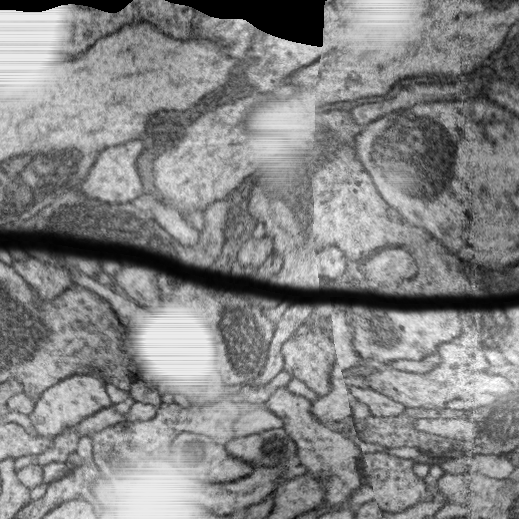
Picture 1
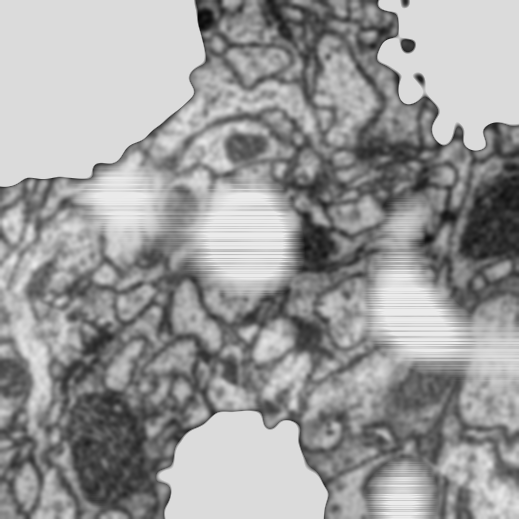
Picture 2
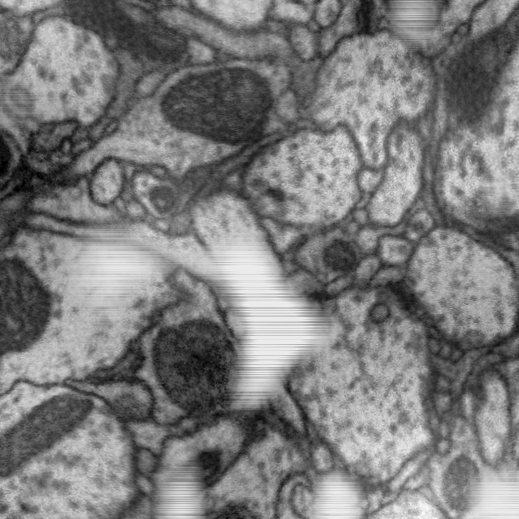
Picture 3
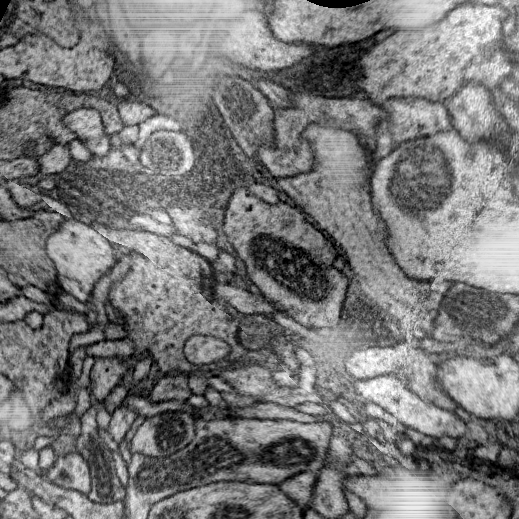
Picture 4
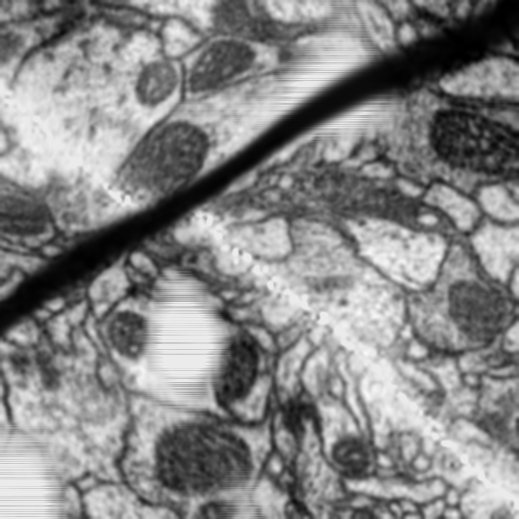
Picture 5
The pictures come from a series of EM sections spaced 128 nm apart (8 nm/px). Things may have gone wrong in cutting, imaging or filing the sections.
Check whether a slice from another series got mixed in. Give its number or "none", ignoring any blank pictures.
3

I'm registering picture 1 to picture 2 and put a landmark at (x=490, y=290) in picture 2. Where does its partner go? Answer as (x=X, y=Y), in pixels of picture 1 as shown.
(x=184, y=198)

